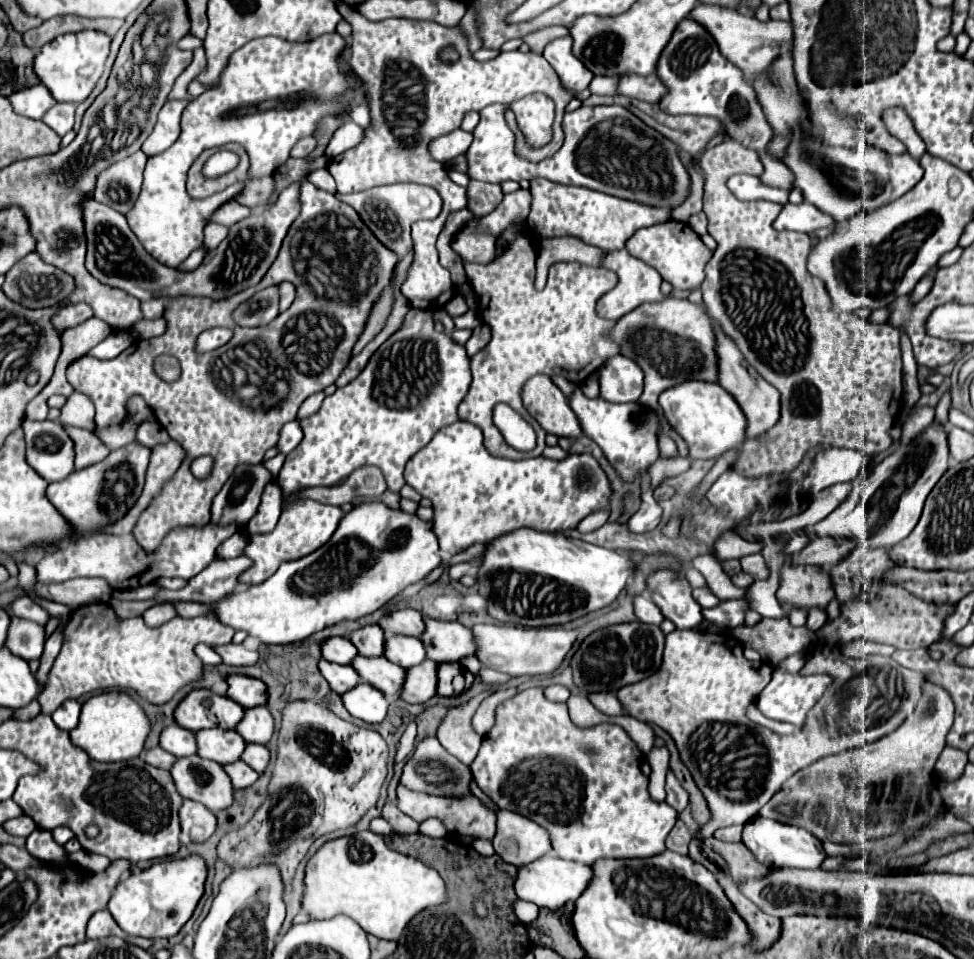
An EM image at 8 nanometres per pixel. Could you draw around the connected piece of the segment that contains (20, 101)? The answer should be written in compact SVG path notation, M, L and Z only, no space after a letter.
M42 83L34 85L30 89L22 89L14 95L10 95L8 99L16 113L30 117L30 119L42 119L46 115L46 109L50 109L50 105L54 105L52 93Z

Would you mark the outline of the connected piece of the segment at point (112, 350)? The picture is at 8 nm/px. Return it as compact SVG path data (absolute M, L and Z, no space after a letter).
M112 331L104 341L100 341L96 347L92 347L88 351L88 355L96 357L100 361L106 361L106 359L118 357L130 345L132 345L132 335L130 333L126 333L126 331Z

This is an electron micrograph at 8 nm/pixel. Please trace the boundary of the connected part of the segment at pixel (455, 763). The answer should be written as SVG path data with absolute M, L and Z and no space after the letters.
M428 737L416 745L414 755L408 759L404 773L402 773L402 785L410 791L418 793L428 793L428 795L438 795L438 797L470 797L470 783L472 783L472 771L468 765L458 761L454 755L444 751L440 741L436 737Z

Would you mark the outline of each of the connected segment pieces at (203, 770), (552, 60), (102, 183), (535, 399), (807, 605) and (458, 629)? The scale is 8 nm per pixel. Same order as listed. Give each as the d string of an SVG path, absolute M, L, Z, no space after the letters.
M198 755L182 757L172 767L172 779L184 799L208 807L212 813L228 809L234 801L234 787L222 765Z
M560 37L550 41L544 51L544 59L554 67L562 85L570 91L582 91L590 85L592 73L572 55L572 37Z
M139 150L134 155L114 163L98 177L94 199L110 205L120 213L130 211L142 189L142 173L147 160L148 157Z
M534 375L532 379L528 379L522 389L522 401L544 431L568 439L582 437L582 427L568 399L552 383L550 377Z
M782 567L782 583L776 599L786 607L798 607L810 611L812 607L826 609L834 599L830 577L818 567Z
M424 619L426 631L422 633L420 641L426 647L426 657L438 663L460 663L464 657L476 657L478 645L474 641L472 629L450 623L450 621L436 621Z

